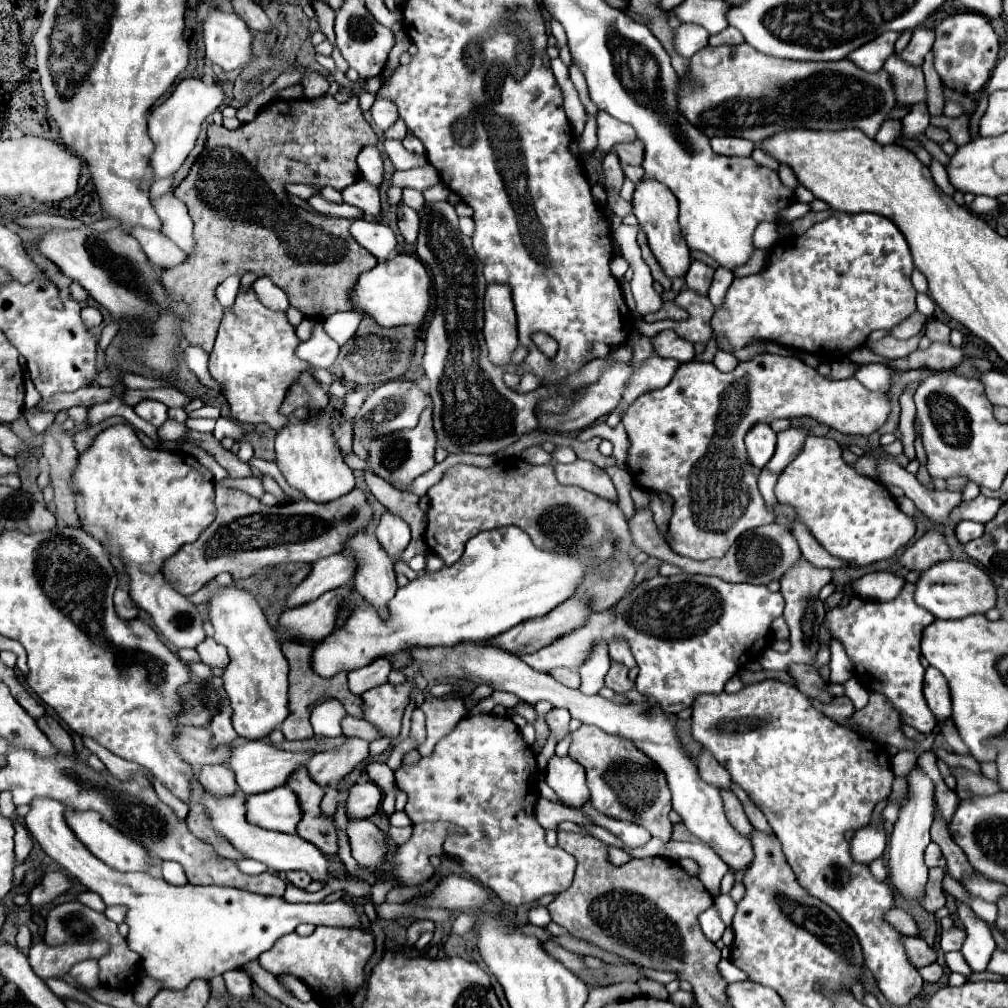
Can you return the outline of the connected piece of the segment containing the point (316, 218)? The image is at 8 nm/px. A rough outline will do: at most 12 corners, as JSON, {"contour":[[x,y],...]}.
{"contour":[[355,95],[209,125],[175,195],[197,251],[161,277],[213,349],[229,275],[321,321],[377,259],[285,183],[343,189],[377,135]]}

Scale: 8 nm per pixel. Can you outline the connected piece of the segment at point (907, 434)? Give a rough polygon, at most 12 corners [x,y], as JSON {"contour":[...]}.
{"contour":[[919,381],[907,385],[901,403],[899,429],[903,433],[905,455],[915,457],[915,403],[913,391]]}

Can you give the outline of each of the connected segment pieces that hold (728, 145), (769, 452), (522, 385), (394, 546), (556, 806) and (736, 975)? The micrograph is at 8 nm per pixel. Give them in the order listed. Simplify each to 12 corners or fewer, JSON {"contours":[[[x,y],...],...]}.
{"contours":[[[713,137],[711,147],[719,155],[749,157],[753,143],[747,139]],[[767,423],[747,431],[751,463],[761,469],[775,453],[775,431]],[[531,373],[523,375],[512,390],[527,393],[540,387],[541,380]],[[387,511],[375,535],[393,561],[411,541],[409,525]],[[549,799],[537,801],[537,821],[555,829],[561,821],[595,825],[585,813]],[[731,961],[719,963],[727,983],[745,981],[747,975]]]}

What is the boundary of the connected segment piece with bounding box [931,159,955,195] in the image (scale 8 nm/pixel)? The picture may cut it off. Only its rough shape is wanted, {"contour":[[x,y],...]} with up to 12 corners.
{"contour":[[937,159],[931,163],[931,173],[937,187],[953,195],[945,167]]}

